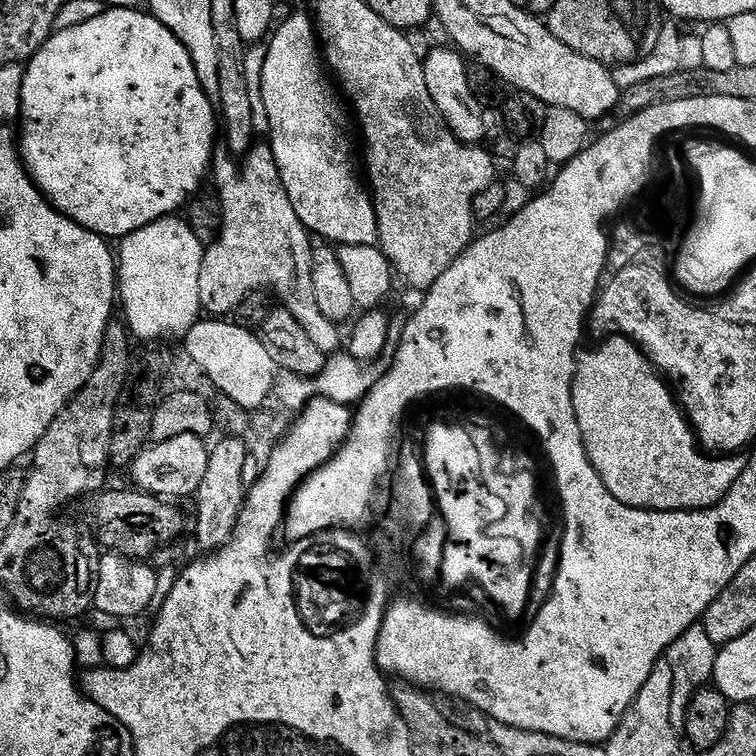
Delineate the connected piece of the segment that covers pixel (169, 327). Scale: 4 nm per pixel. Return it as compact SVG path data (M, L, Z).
M175 215L163 216L161 220L134 230L129 236L123 237L119 244L118 300L121 305L124 303L123 319L129 333L140 342L172 342L175 336L187 337L202 312L198 278L202 278L202 262L206 251L206 245L198 242L187 219L177 218Z

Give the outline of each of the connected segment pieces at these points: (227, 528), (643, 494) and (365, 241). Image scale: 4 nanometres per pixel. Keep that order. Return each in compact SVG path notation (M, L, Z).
M230 436L220 438L216 445L214 443L211 445L206 475L202 477L202 486L198 486L194 497L194 503L196 503L196 540L204 547L205 553L215 552L232 537L236 519L240 517L246 495L246 489L242 484L242 466L245 465L246 458L250 453L250 448L244 445L244 442L239 436Z
M623 334L612 335L616 336L610 337L605 344L598 345L593 352L581 351L576 357L576 373L572 375L574 414L578 418L578 430L582 434L582 442L586 446L586 454L588 461L592 464L592 469L598 474L598 478L602 478L606 490L610 490L610 494L614 494L618 502L631 508L645 508L648 512L703 512L706 508L712 508L726 498L734 482L738 482L738 478L744 473L745 457L740 454L720 454L713 458L711 455L702 454L698 447L696 434L692 431L692 425L688 423L673 389L663 384L665 381L658 375L657 369L642 351L640 345Z
M296 12L282 20L274 35L267 41L268 48L264 52L262 102L264 115L268 118L268 132L272 136L270 147L286 186L286 194L298 218L313 237L321 236L324 239L321 241L331 242L336 246L377 246L380 235L376 207L372 205L369 189L365 185L363 188L356 177L356 164L352 161L352 140L344 125L344 108L336 97L337 89L326 67L313 17L309 13L307 16L304 12Z

